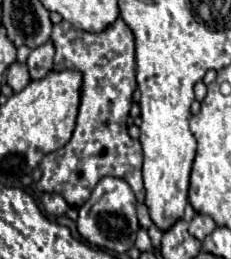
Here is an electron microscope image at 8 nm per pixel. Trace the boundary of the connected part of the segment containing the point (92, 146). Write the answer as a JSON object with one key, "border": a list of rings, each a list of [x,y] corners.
{"border":[[[118,19],[102,33],[88,33],[72,27],[68,21],[62,21],[52,29],[52,45],[56,51],[54,71],[72,69],[82,73],[82,91],[72,139],[62,149],[44,155],[44,159],[40,161],[42,177],[36,183],[38,191],[60,193],[68,201],[68,205],[80,207],[84,205],[84,201],[88,201],[100,177],[120,177],[132,187],[136,195],[140,227],[148,229],[152,221],[144,203],[142,147],[140,141],[134,141],[126,129],[126,119],[132,107],[132,93],[136,89],[136,57],[132,31],[122,19]]]}

